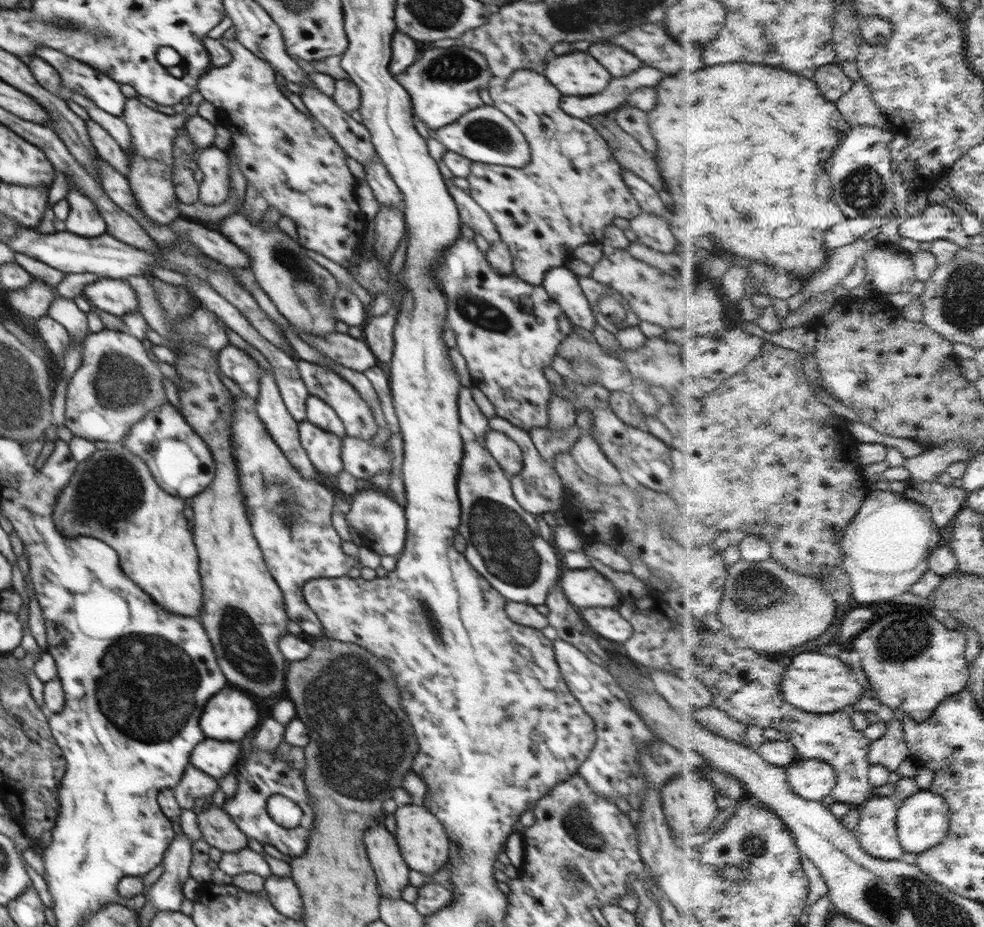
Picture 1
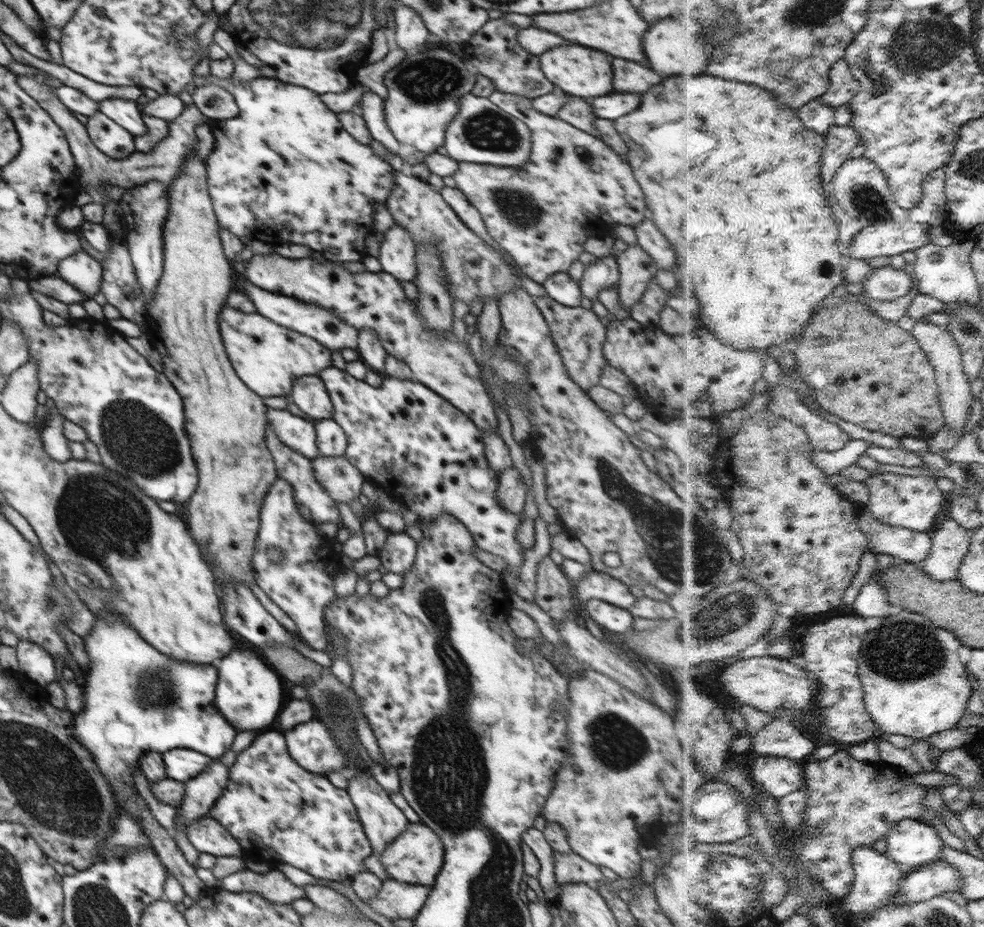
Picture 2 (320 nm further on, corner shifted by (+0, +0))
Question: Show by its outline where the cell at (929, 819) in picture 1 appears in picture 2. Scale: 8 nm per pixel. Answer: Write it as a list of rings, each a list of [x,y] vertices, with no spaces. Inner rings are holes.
[[[912,818],[898,823],[886,839],[891,858],[912,868],[936,862],[945,846],[929,821]]]

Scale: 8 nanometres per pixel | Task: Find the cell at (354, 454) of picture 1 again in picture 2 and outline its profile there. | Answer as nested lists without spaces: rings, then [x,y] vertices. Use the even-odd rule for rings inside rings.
[[[344,455],[320,456],[312,461],[314,476],[318,484],[337,504],[345,502],[349,505],[360,496],[366,478]]]

